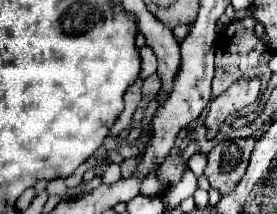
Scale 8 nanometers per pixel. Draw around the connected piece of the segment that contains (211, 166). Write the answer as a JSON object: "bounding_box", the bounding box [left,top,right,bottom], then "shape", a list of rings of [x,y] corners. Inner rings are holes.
{"bounding_box":[205,140,249,196],"shape":[[[221,140],[211,152],[205,168],[205,176],[211,188],[219,190],[221,196],[233,192],[237,182],[243,178],[249,164],[249,156],[243,156],[241,140]]]}

